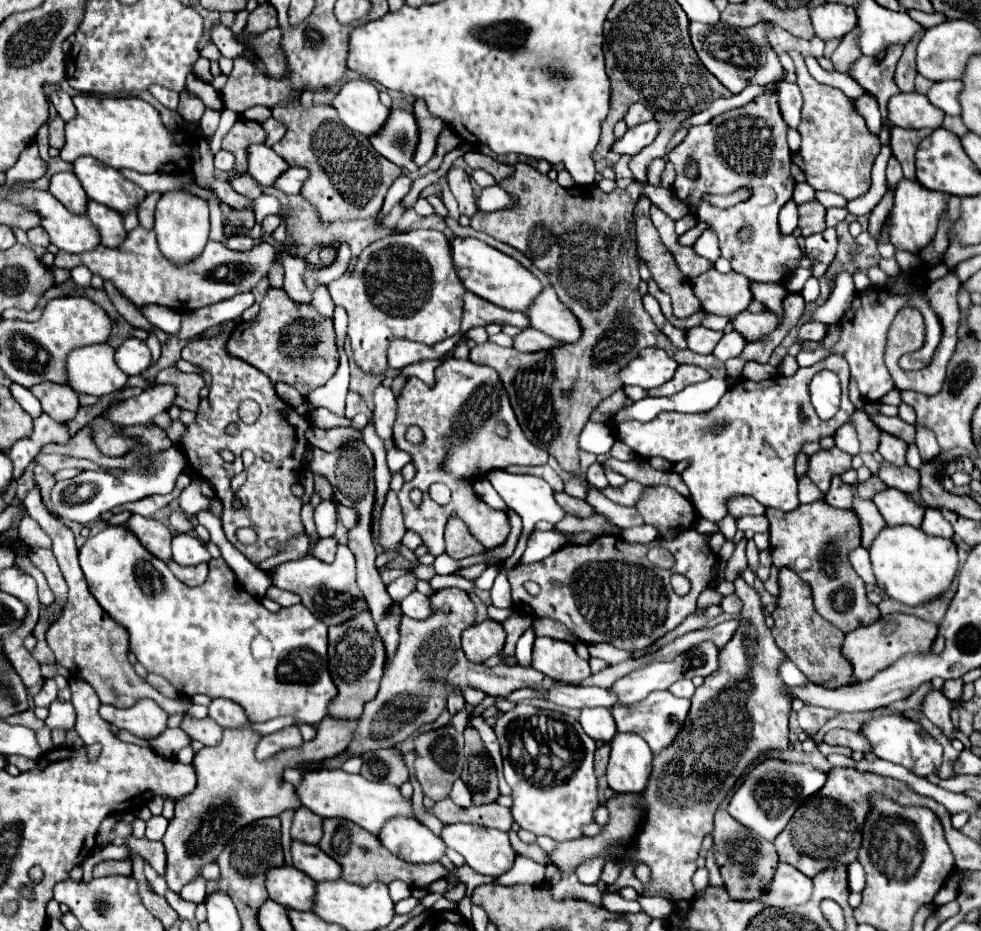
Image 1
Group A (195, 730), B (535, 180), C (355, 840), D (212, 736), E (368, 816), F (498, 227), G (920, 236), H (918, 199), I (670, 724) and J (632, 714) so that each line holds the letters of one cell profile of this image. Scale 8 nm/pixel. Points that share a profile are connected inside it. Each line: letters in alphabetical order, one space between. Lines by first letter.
A D
B F
C
E
G H
I J

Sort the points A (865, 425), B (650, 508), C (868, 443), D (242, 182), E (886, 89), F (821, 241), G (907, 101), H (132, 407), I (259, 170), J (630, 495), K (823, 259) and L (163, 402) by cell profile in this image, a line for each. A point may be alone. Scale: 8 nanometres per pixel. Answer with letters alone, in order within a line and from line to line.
A C
B
D
E
F K
G
H L
I
J

